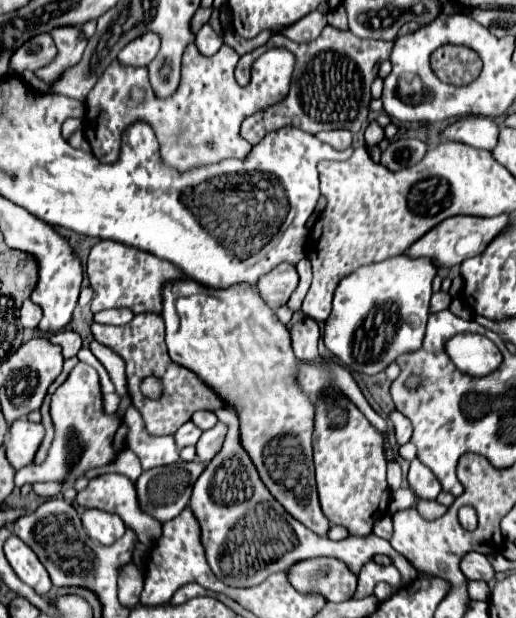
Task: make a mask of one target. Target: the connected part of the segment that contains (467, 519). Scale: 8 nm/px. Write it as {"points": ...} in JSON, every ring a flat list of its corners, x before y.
{"points":[[461,508,461,510,459,510,459,524,461,524,465,530,475,530,475,528,477,528,475,510,473,510,473,508]]}

